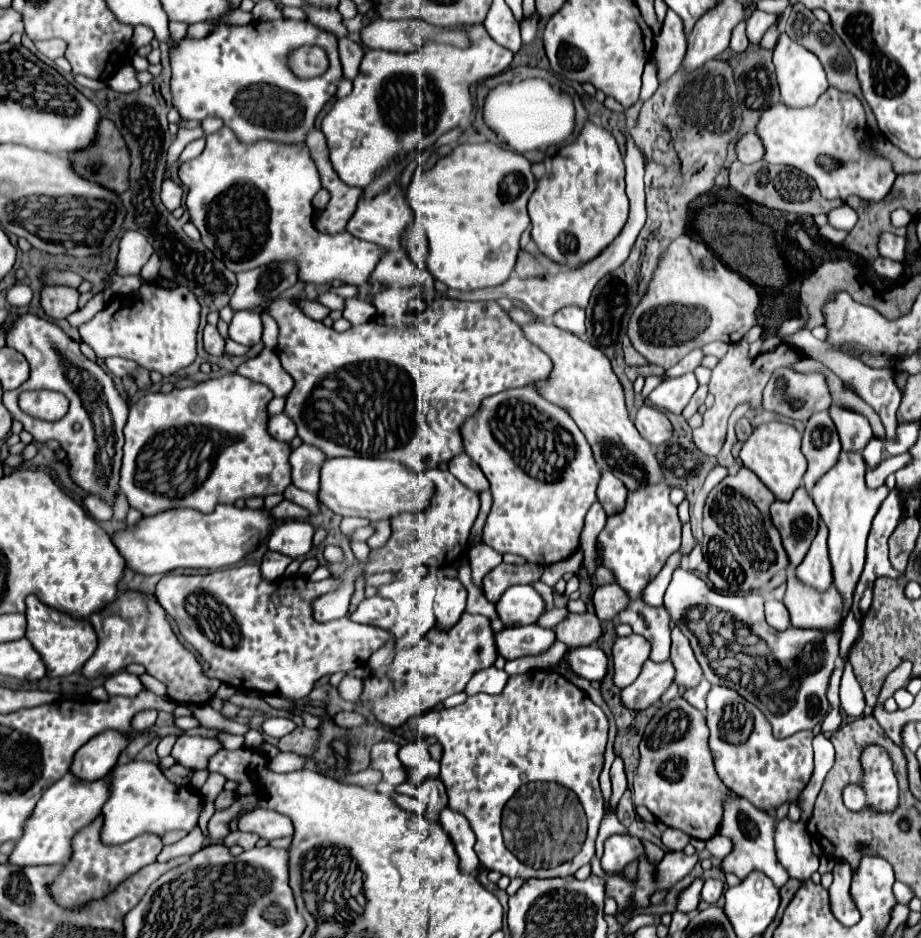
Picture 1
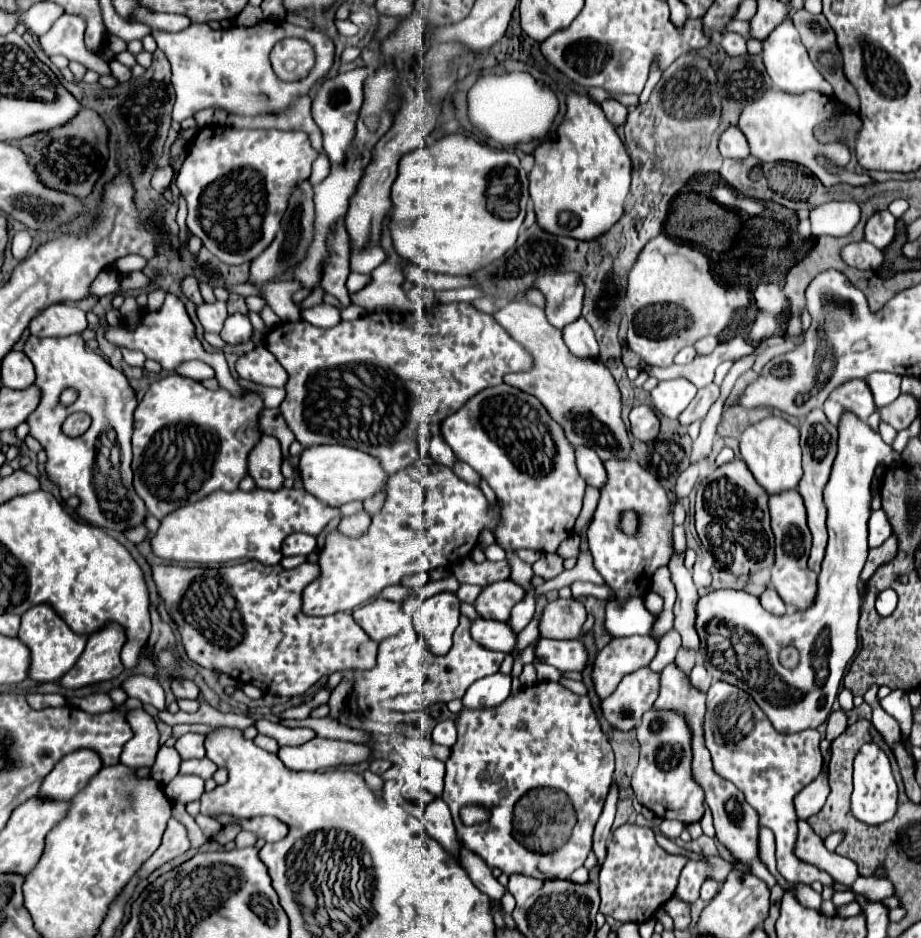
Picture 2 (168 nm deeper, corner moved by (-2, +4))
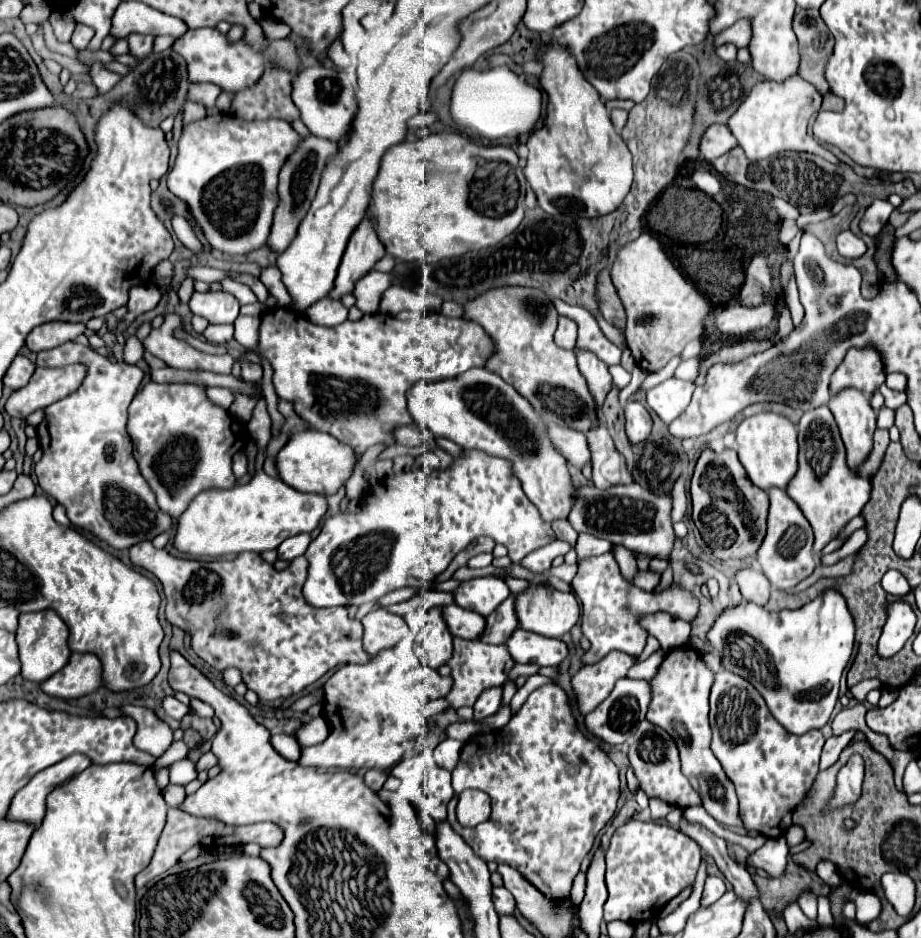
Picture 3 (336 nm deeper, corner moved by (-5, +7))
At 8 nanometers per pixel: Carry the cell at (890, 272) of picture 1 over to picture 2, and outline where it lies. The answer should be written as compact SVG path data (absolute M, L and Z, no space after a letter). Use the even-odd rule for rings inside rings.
M861 240L861 242L851 242L841 248L841 258L853 268L859 270L877 270L883 262L883 252L875 248L873 244Z

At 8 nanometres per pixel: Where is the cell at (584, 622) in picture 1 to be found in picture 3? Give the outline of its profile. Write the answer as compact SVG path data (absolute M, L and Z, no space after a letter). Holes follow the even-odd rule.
M536 583L534 587L518 595L516 613L518 613L522 629L544 635L544 637L562 637L580 621L580 605L574 593L562 593L550 585L540 585L540 583Z

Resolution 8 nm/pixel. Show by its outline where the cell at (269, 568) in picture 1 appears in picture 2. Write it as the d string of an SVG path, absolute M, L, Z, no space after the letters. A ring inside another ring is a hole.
M253 488L251 492L213 492L195 504L171 512L161 522L151 546L159 558L173 562L219 562L224 566L247 558L259 560L261 564L279 564L281 544L289 534L307 532L317 536L337 514L337 508L309 496L303 488L279 488L275 492L263 488Z

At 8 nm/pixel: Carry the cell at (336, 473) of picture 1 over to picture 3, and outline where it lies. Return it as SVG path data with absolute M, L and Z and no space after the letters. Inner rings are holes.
M304 429L304 431L296 431L290 435L288 445L282 447L276 457L276 467L278 467L280 479L288 483L290 487L302 493L320 493L328 497L346 485L346 481L354 473L356 461L358 461L356 453L350 445L336 441L336 437L328 433Z

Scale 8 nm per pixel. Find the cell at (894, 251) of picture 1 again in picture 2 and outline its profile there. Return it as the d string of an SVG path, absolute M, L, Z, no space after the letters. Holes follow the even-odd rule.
M889 210L875 212L865 224L865 240L879 250L887 248L895 238L895 216Z

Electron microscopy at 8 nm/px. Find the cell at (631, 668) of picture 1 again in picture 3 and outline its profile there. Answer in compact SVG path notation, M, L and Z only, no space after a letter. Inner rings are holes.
M608 653L608 657L596 665L584 665L572 679L580 711L586 715L596 709L600 701L612 693L616 681L626 677L628 669L634 667L636 661L638 657L628 657L626 653Z

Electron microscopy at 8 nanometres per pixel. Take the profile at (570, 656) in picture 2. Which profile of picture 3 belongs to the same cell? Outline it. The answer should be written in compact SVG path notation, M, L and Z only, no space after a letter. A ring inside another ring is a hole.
M516 629L506 643L510 655L518 663L536 665L560 665L568 657L568 645L562 639L540 637L524 629Z

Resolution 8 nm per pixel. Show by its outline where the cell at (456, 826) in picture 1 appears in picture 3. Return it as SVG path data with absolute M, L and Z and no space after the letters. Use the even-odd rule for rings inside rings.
M504 887L492 889L492 903L498 913L514 913L514 897Z

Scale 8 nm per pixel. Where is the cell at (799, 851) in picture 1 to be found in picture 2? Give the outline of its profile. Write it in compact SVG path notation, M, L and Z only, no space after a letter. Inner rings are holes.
M713 682L707 692L705 744L711 752L713 768L719 776L731 780L745 794L745 800L759 814L759 826L767 826L775 834L779 872L789 882L821 882L823 886L833 888L833 878L827 872L793 856L793 846L797 840L797 816L793 798L821 772L819 740L821 736L817 730L779 734L763 710L755 704L755 700L733 684Z

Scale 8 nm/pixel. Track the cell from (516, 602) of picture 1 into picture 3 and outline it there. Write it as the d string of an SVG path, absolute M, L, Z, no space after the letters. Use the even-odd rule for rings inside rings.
M476 577L470 581L464 581L456 591L456 603L464 609L476 611L484 617L488 617L496 607L510 595L510 589L504 579L498 577Z

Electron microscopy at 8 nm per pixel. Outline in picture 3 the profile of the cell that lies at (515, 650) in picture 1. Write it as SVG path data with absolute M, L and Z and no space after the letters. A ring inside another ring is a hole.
M458 605L444 607L444 619L452 635L462 639L480 639L486 629L486 619L478 613L468 613L468 609L460 609Z

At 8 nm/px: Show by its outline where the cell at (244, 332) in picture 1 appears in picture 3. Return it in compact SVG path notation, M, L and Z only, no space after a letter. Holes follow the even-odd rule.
M208 325L204 337L210 343L228 343L234 339L234 325Z

